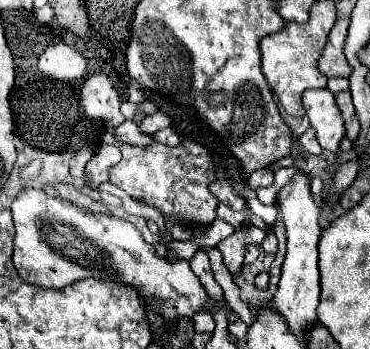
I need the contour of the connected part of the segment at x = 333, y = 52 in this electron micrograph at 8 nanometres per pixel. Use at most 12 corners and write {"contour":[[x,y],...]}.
{"contour":[[348,17],[338,19],[318,61],[326,77],[350,77],[342,51]]}

